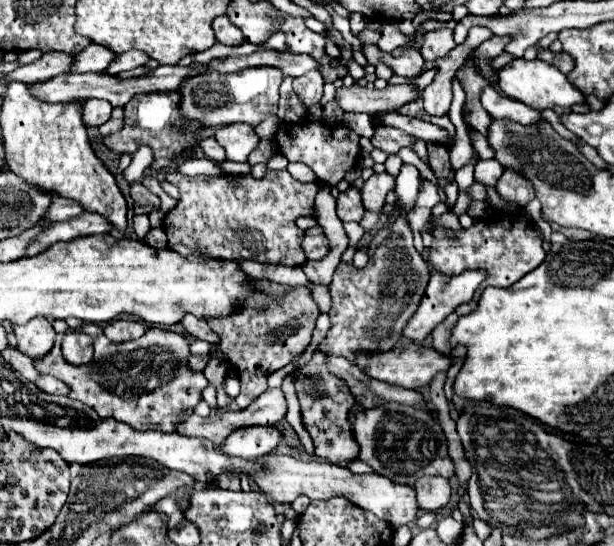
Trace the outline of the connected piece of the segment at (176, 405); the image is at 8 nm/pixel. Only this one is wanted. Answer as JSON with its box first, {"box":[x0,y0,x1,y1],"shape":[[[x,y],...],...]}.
{"box":[35,324,209,433],"shape":[[[83,324],[79,330],[95,340],[95,356],[89,364],[69,364],[61,352],[63,334],[57,334],[53,348],[43,358],[35,360],[35,368],[39,374],[49,374],[65,382],[71,390],[69,396],[81,400],[99,416],[115,418],[137,430],[155,428],[172,433],[176,430],[176,422],[173,420],[176,413],[189,414],[201,402],[201,392],[209,382],[205,380],[203,372],[195,372],[189,368],[191,352],[185,336],[175,334],[167,328],[151,326],[137,340],[113,344],[103,334],[103,328],[99,324]]]}

